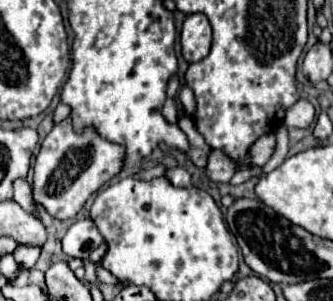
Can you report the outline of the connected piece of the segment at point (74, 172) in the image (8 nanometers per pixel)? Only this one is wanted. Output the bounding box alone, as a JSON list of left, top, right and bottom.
[33,119,125,219]

